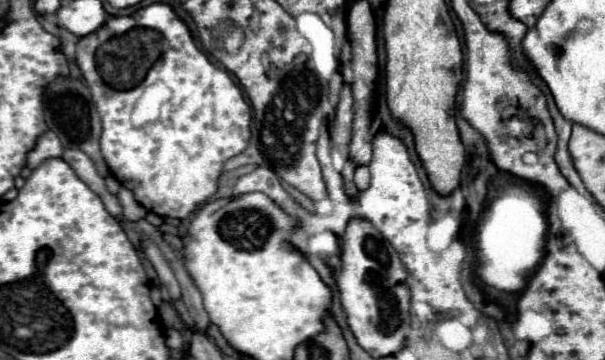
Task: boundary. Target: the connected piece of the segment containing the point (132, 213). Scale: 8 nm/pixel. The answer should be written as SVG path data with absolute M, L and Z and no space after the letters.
M120 187L120 191L118 191L116 197L118 197L118 203L122 205L122 217L124 217L126 221L136 223L136 221L140 221L140 219L146 217L148 211L146 211L146 209L132 197L132 191Z

